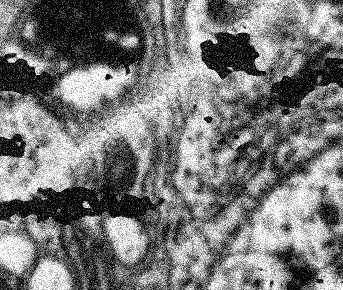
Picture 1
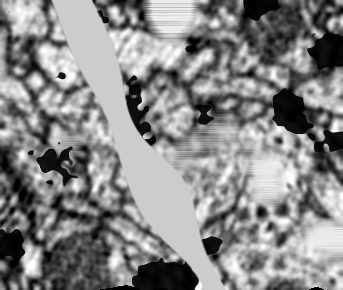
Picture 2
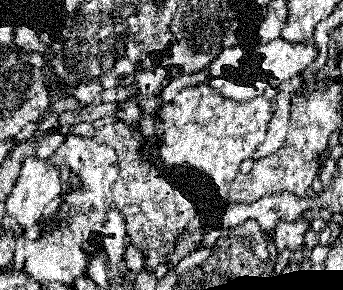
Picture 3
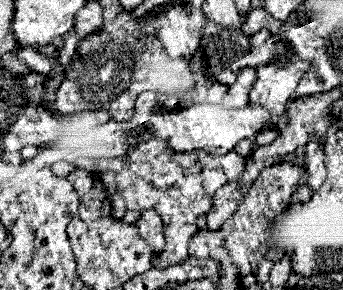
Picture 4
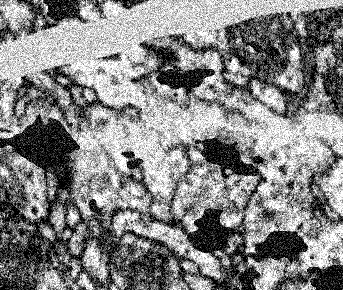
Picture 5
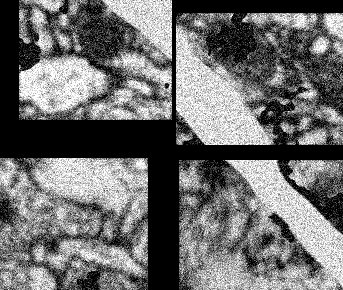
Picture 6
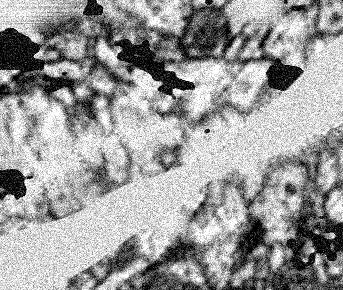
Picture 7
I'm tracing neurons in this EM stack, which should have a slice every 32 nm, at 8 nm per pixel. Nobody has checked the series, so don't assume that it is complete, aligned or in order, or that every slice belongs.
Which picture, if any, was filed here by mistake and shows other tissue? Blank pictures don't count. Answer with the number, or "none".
1

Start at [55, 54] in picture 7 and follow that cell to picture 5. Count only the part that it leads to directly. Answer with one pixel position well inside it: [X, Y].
[273, 98]

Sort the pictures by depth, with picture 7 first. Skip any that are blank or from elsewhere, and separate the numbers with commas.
7, 2, 4, 5, 6, 3

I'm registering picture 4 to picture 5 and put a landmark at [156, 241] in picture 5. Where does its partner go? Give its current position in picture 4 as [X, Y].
[176, 283]

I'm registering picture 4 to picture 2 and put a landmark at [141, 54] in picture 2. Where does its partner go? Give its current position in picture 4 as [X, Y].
[182, 128]

